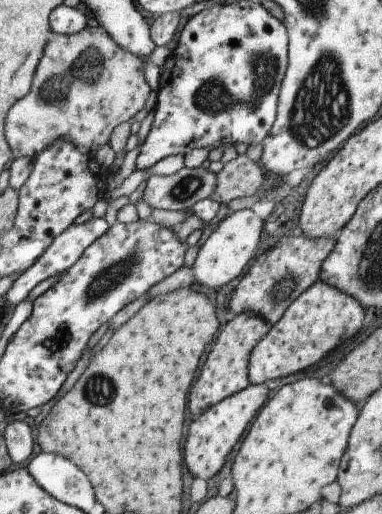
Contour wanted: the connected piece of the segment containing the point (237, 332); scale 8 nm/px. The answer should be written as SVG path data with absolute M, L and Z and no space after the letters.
M244 312L234 316L224 325L224 329L220 329L220 333L218 333L216 341L211 343L212 347L210 347L210 351L198 371L198 377L188 393L186 407L192 417L198 417L204 409L207 410L211 405L249 386L247 363L251 349L268 333L270 326L268 322L255 314Z

